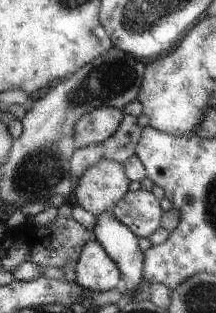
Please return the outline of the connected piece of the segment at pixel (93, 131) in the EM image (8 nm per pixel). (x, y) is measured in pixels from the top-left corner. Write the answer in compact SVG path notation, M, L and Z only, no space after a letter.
M100 107L84 114L74 126L74 146L78 149L108 140L121 126L123 117L122 109L115 107Z

